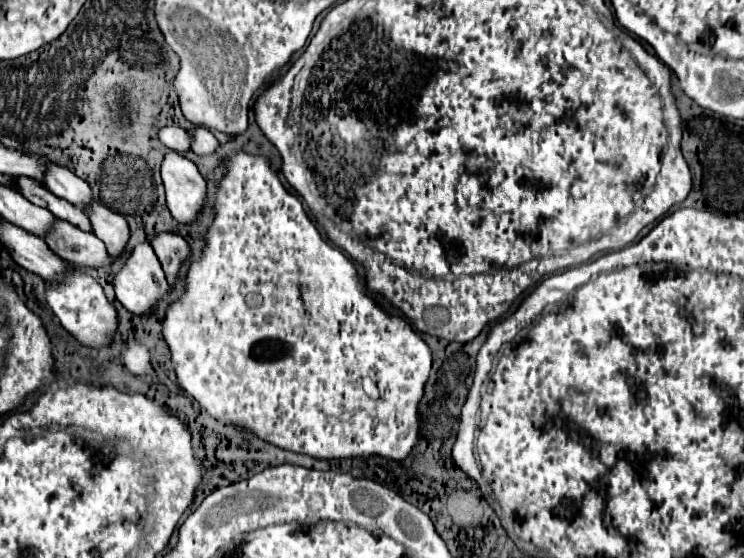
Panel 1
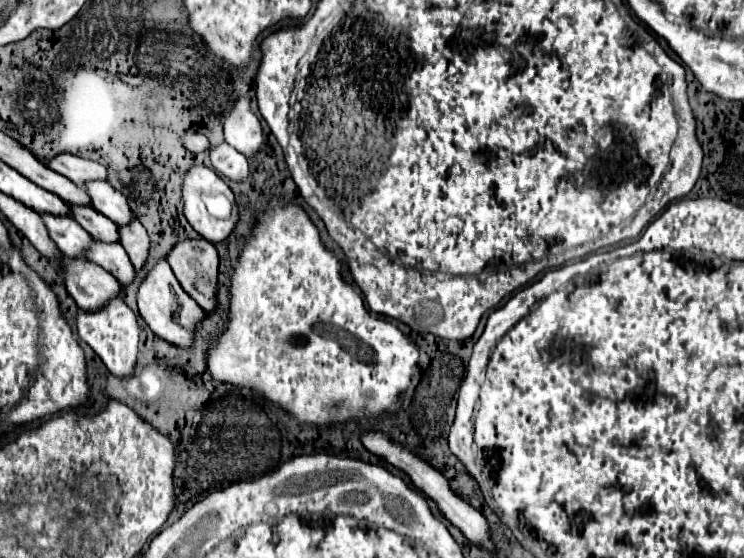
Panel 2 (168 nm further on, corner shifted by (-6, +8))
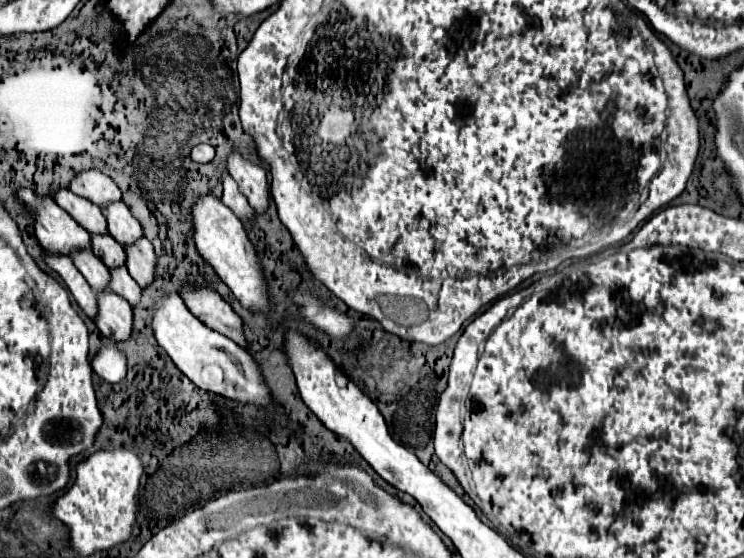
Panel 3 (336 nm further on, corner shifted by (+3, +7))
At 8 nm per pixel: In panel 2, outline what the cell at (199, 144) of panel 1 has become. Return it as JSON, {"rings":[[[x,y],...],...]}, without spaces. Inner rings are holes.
{"rings":[[[222,142],[216,146],[210,146],[210,160],[212,166],[222,172],[226,178],[240,182],[248,178],[248,160],[244,154],[240,154],[238,150],[234,150],[230,144]]]}

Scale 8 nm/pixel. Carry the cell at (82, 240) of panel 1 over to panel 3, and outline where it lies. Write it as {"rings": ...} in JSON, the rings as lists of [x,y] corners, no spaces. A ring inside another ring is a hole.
{"rings":[[[115,267],[115,269],[109,269],[109,273],[111,273],[111,291],[121,295],[125,301],[129,301],[131,307],[137,307],[141,301],[141,287],[133,281],[127,269]]]}

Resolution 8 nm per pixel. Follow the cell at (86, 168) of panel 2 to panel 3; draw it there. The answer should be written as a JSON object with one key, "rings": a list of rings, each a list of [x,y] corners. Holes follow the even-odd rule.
{"rings":[[[81,171],[69,185],[69,189],[75,195],[81,195],[85,199],[89,199],[91,203],[105,207],[107,203],[113,201],[121,201],[121,191],[115,185],[115,181],[107,175],[103,175],[101,171]]]}

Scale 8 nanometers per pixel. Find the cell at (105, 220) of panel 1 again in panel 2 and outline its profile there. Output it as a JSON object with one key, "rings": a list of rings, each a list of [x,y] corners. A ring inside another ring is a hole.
{"rings":[[[134,218],[134,222],[130,222],[126,226],[118,226],[118,234],[120,234],[120,244],[124,246],[126,254],[130,256],[132,266],[136,270],[142,268],[142,264],[146,262],[146,256],[148,256],[148,248],[150,248],[150,240],[148,240],[144,226],[138,222],[138,218]]]}

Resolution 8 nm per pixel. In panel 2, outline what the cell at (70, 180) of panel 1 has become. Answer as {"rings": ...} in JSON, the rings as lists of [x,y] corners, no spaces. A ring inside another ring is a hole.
{"rings":[[[92,180],[92,182],[86,182],[82,184],[82,188],[86,192],[90,192],[90,202],[92,206],[108,216],[112,222],[116,222],[118,226],[122,224],[128,224],[130,218],[132,218],[132,212],[128,208],[128,202],[126,202],[126,196],[120,194],[118,190],[114,190],[106,180]]]}

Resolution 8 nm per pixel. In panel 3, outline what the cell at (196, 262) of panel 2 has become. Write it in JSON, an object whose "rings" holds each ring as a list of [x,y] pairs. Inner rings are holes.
{"rings":[[[185,287],[181,291],[181,297],[183,297],[187,309],[209,329],[233,339],[241,347],[249,345],[249,341],[243,333],[241,317],[215,291]]]}

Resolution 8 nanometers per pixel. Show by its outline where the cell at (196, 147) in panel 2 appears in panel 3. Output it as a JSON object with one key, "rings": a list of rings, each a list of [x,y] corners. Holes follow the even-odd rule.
{"rings":[[[197,145],[197,147],[193,147],[191,149],[191,157],[197,161],[197,163],[209,163],[209,161],[213,161],[213,157],[215,157],[215,149],[211,147],[211,145]]]}

